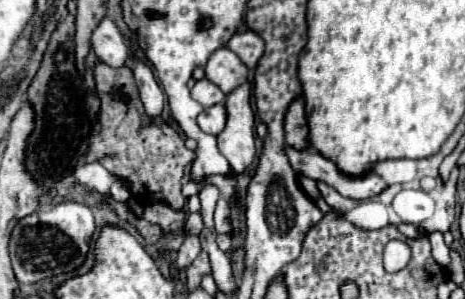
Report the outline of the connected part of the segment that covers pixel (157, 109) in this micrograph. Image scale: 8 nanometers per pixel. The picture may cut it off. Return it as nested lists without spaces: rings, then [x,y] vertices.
[[[135,62],[133,72],[135,72],[135,82],[139,86],[139,92],[141,92],[141,102],[145,106],[145,112],[149,114],[149,118],[159,118],[163,112],[165,96],[153,78],[153,72],[143,62]]]

